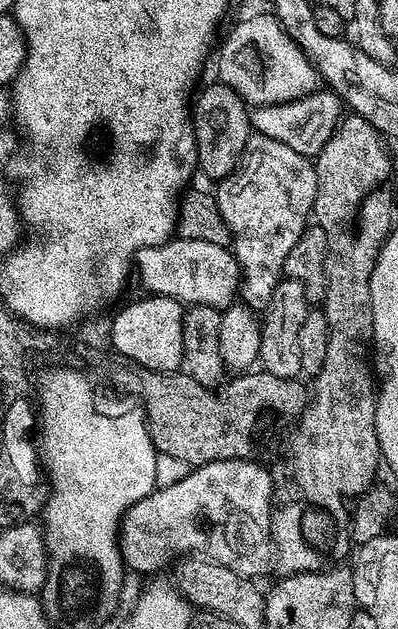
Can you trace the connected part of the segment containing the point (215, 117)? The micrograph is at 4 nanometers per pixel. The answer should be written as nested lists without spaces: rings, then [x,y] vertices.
[[[204,83],[193,100],[193,123],[199,155],[198,171],[204,172],[212,182],[223,180],[235,169],[245,150],[245,142],[249,142],[253,135],[247,101],[238,96],[228,84]]]

